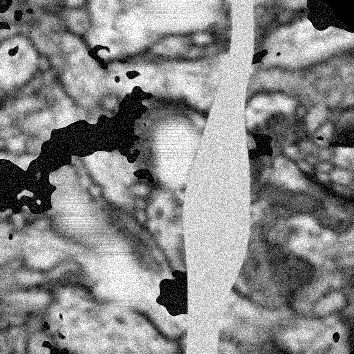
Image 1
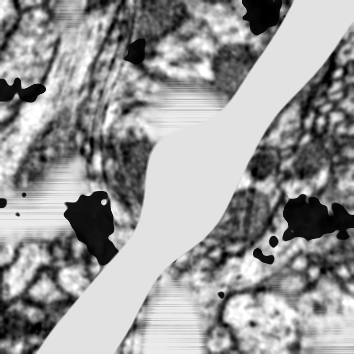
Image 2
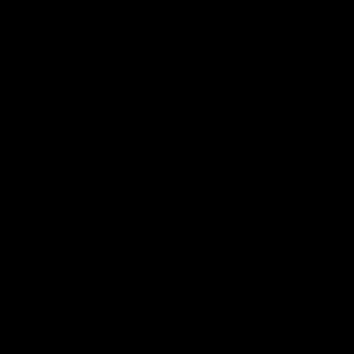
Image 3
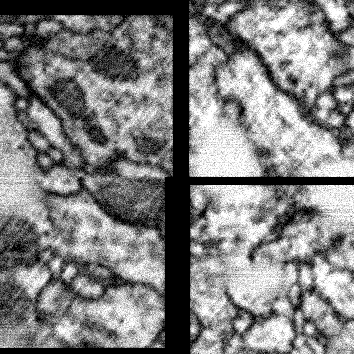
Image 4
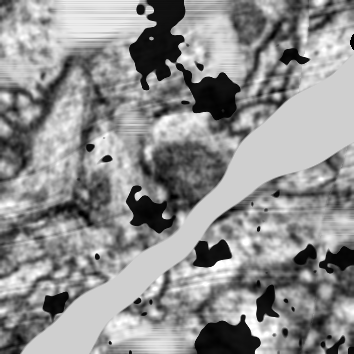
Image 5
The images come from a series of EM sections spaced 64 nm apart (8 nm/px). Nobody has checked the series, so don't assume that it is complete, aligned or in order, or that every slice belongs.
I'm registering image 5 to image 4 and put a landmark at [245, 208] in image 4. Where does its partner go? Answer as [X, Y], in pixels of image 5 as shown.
[111, 178]

